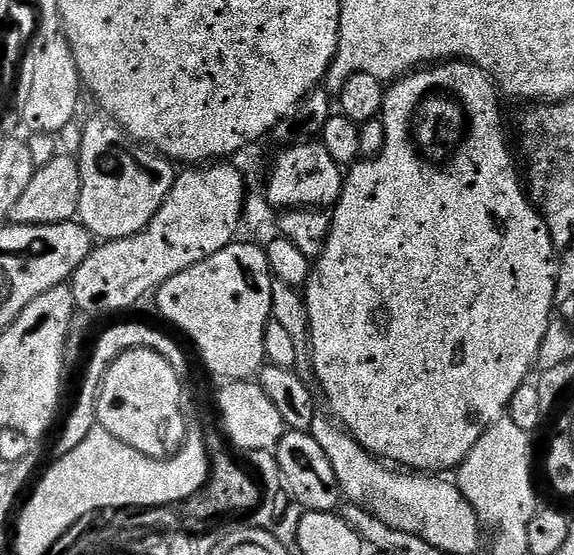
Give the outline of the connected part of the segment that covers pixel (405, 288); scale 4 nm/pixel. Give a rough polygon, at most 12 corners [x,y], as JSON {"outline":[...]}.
{"outline":[[459,59],[391,82],[304,286],[374,457],[459,470],[558,254]]}

